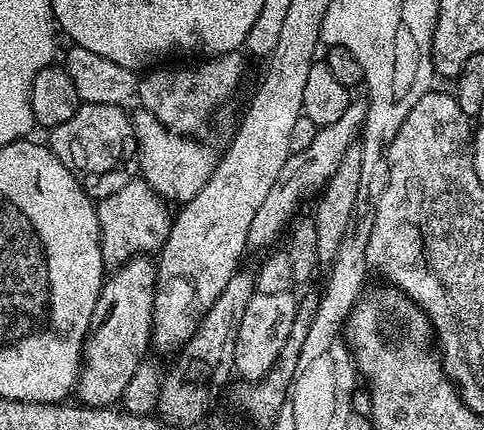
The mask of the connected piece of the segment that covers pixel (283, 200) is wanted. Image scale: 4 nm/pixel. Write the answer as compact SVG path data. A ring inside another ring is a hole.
M351 101L348 109L344 109L343 115L340 116L340 121L332 121L332 125L319 127L316 137L313 139L312 145L308 145L308 149L291 154L280 177L272 185L272 189L268 189L268 197L264 197L260 209L256 209L256 217L252 217L252 226L248 229L248 244L251 248L273 248L277 244L274 242L281 237L282 230L284 230L284 235L287 228L295 222L296 216L299 214L299 212L297 213L298 206L309 195L314 197L321 192L326 182L332 177L332 173L336 173L340 161L344 161L344 153L348 153L348 149L355 146L362 130L362 123L365 121L365 113L365 102Z

